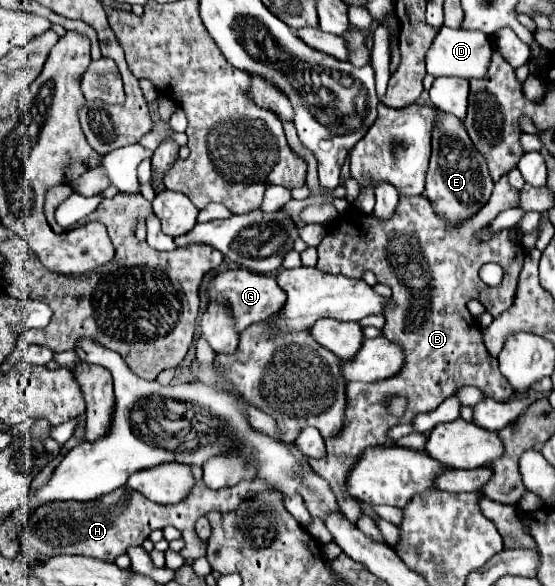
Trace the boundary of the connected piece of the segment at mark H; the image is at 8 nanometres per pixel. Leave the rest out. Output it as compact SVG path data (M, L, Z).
M202 480L196 482L194 492L184 502L178 504L154 504L152 500L144 498L140 492L132 490L130 486L116 488L110 494L100 496L100 500L94 502L76 502L76 500L64 500L64 502L48 502L34 512L28 514L26 524L20 532L20 550L22 554L34 562L42 564L52 556L58 554L80 554L80 556L92 556L106 562L114 562L116 556L126 554L130 546L140 546L152 530L174 526L182 532L182 538L186 542L182 556L196 560L200 556L206 556L206 544L196 536L194 524L200 516L204 516L210 510L234 510L242 500L252 496L254 492L266 492L270 490L264 482L252 480L252 482L238 482L236 486L220 488L220 490L208 490Z

